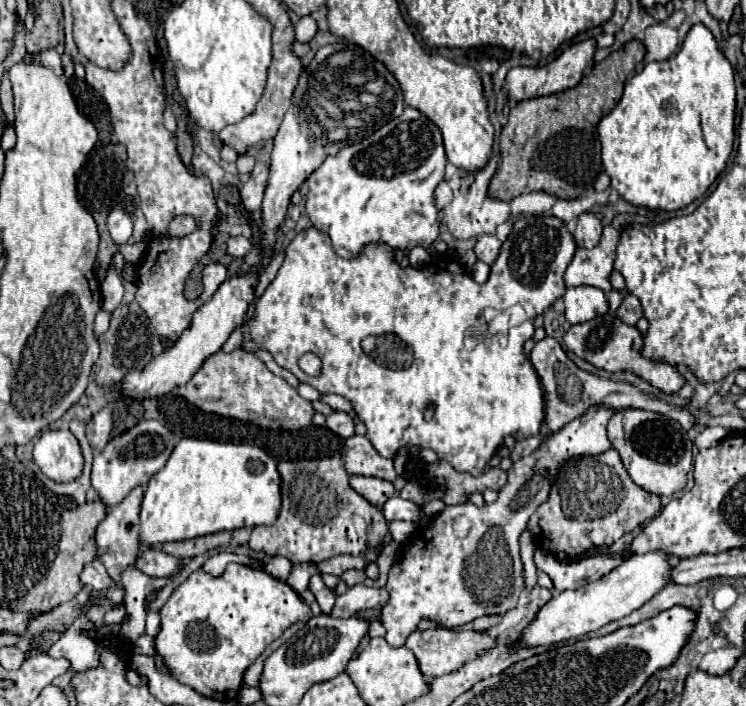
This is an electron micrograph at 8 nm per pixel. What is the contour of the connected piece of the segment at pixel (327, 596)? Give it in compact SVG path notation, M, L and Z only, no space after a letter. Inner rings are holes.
M316 574L310 578L310 592L314 594L316 602L325 614L329 614L335 604L336 596L332 590L328 590L328 586L324 584L322 576Z

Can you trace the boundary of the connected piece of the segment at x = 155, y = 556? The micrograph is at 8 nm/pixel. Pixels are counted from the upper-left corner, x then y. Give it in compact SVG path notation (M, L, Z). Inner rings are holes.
M144 550L142 556L136 560L136 568L148 576L156 576L156 578L170 578L174 574L180 572L182 568L182 560L176 556L170 556L162 550Z

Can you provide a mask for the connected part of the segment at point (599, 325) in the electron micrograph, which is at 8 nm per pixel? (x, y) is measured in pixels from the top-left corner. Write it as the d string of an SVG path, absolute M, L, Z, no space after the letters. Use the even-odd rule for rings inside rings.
M606 314L604 318L594 318L590 324L574 324L566 334L564 334L564 346L576 354L578 358L590 362L592 366L600 368L600 370L608 370L608 372L632 372L636 376L640 376L642 380L646 380L648 384L652 384L654 388L658 388L664 394L674 394L684 386L684 378L678 374L678 370L674 366L668 366L664 362L652 362L640 356L640 348L642 348L642 334L628 324L622 324L616 316Z

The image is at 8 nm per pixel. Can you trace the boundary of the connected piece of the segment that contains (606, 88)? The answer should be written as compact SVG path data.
M630 40L596 64L578 86L558 94L518 102L510 110L508 124L500 134L502 160L498 172L490 180L488 194L508 202L534 190L544 190L558 198L578 198L592 190L602 172L596 124L614 110L626 78L636 70L636 64L640 64L644 56L646 46L640 40Z

